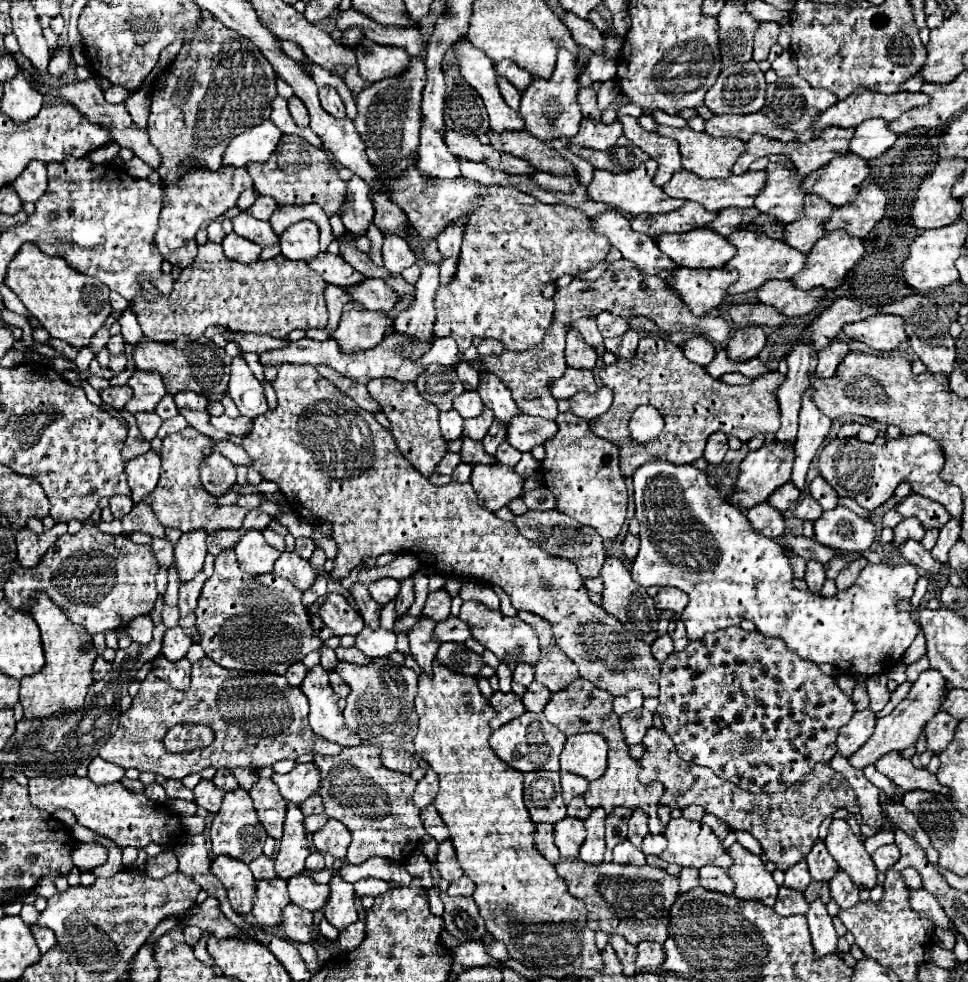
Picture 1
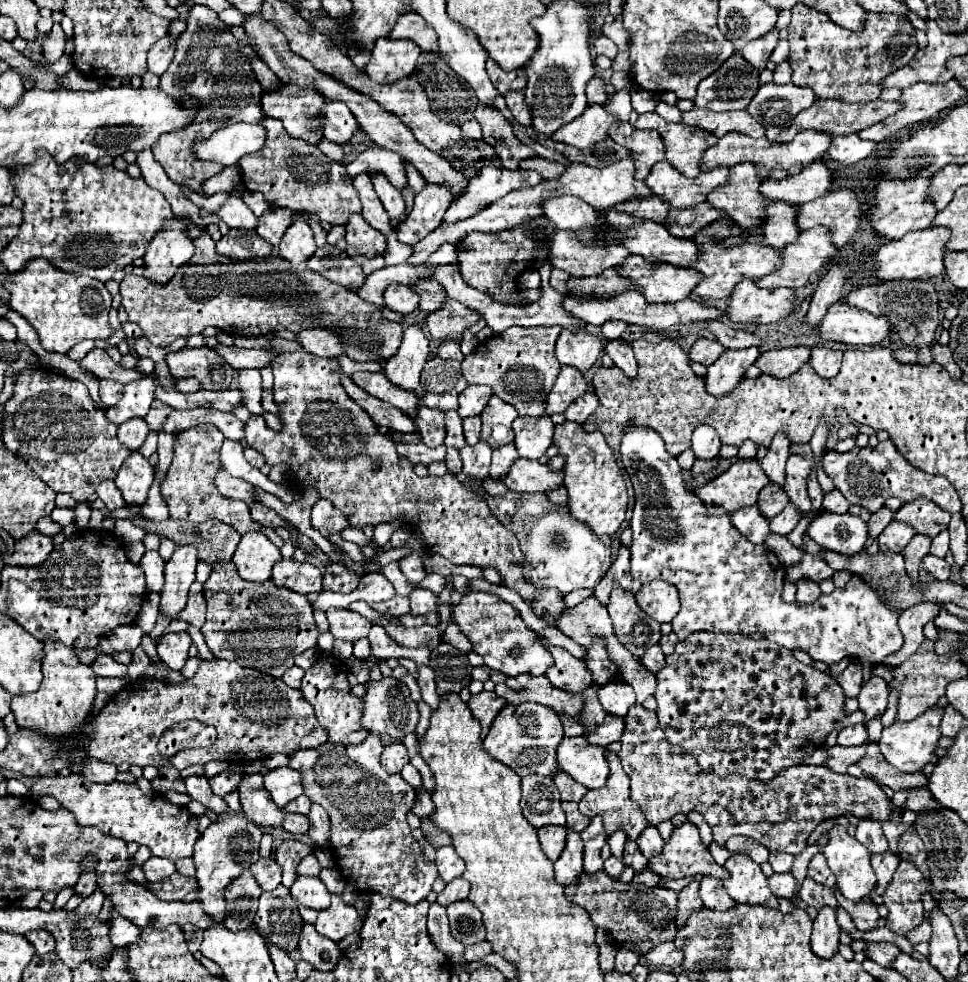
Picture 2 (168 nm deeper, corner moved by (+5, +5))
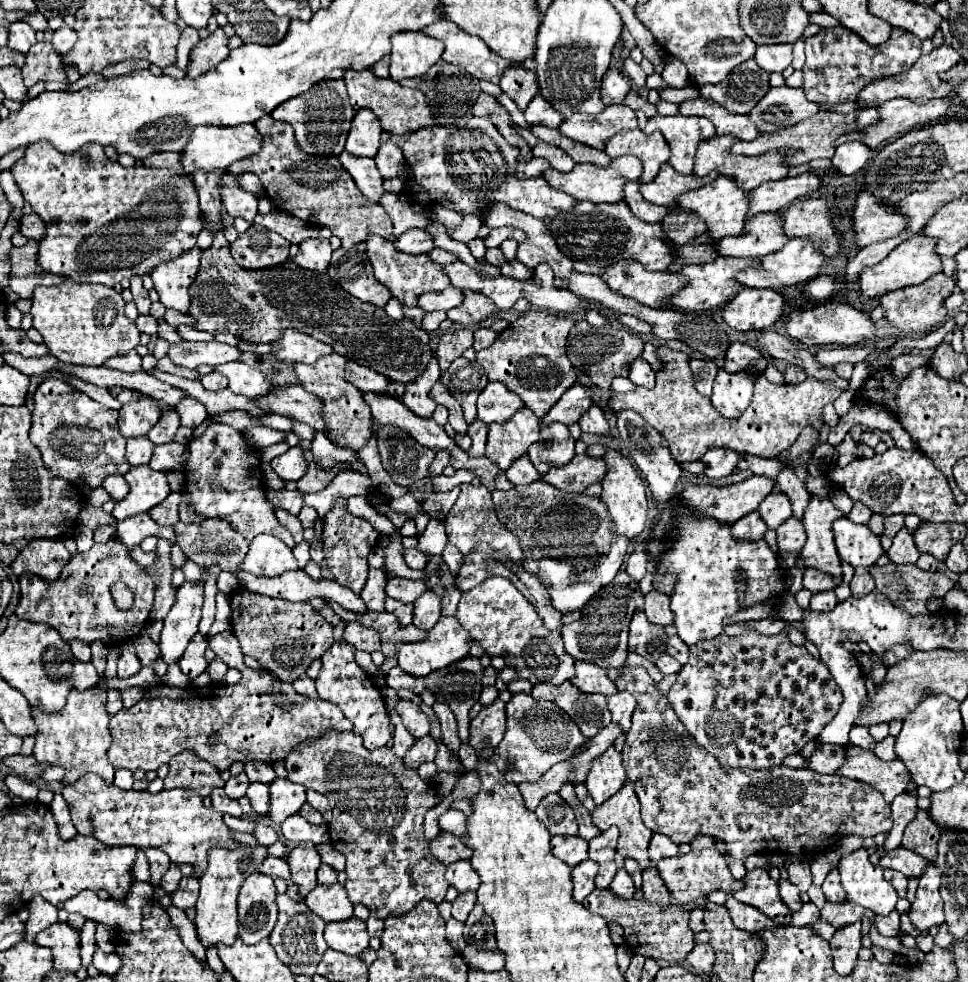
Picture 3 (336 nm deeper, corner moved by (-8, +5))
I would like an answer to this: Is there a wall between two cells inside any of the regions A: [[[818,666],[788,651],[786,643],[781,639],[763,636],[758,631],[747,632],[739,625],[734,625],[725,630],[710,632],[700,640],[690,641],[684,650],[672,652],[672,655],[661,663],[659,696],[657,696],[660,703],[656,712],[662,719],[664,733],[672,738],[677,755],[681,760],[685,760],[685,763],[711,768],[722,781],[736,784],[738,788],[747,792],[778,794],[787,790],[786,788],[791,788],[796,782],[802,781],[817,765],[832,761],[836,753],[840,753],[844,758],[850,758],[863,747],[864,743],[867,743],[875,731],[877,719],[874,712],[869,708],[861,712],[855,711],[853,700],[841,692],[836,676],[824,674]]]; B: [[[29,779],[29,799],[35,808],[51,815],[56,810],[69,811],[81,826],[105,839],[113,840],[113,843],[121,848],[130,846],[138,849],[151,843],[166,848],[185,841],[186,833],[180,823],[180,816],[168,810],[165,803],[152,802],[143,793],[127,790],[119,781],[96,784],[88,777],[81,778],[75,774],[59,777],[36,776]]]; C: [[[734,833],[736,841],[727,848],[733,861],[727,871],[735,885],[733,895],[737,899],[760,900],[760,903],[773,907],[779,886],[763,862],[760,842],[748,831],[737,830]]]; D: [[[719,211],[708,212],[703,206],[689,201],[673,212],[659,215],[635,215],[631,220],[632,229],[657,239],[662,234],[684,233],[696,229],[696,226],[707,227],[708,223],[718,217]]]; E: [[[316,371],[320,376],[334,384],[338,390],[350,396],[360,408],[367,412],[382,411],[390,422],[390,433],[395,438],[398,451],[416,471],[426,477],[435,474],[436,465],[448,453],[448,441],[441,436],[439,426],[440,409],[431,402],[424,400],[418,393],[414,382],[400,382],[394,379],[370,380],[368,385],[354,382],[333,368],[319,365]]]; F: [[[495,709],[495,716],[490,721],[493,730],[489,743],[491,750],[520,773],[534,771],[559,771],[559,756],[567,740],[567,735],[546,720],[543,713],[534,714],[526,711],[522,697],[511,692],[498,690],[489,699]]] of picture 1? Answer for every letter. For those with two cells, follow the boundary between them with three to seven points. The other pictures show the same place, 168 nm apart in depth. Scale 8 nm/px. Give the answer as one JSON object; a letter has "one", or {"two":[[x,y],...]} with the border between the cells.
{"A":{"two":[[855,711],[837,732],[835,740],[837,752]]},"B":"one","C":{"two":[[736,841],[739,841],[749,851],[761,857]]},"D":"one","E":{"two":[[367,385],[367,391],[380,406],[381,410]]},"F":{"two":[[526,712],[500,725],[493,731]]}}

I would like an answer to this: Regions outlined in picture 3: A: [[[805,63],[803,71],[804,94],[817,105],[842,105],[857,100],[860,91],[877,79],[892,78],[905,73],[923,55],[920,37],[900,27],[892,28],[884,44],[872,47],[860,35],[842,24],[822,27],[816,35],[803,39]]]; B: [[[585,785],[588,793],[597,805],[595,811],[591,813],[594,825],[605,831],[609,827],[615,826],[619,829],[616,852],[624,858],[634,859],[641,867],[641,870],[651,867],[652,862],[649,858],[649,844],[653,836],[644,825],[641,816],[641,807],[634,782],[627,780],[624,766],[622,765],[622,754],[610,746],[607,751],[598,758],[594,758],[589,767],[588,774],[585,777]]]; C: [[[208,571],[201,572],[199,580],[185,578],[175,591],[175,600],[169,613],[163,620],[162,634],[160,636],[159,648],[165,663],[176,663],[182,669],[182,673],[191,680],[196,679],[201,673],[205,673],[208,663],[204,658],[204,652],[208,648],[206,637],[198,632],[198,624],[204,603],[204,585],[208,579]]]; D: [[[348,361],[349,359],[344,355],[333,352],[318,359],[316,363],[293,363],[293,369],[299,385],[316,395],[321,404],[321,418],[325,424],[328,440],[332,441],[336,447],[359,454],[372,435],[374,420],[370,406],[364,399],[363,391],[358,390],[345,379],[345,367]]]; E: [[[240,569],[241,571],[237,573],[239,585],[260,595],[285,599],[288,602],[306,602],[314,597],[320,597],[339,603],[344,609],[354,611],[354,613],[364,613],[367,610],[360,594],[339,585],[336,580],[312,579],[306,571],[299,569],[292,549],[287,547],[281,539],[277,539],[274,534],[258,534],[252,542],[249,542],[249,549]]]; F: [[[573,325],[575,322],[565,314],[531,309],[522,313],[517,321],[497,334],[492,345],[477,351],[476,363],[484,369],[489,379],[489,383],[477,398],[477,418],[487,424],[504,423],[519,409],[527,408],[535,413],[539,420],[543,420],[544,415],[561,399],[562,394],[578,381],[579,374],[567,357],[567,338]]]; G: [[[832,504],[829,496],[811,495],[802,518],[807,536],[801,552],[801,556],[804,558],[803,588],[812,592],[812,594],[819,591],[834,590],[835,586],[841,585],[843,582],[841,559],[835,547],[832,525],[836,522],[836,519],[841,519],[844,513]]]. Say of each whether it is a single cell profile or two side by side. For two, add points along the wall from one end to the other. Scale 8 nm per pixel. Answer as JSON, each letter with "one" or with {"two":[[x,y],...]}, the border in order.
{"A":"one","B":{"two":[[627,780],[603,803],[597,806]]},"C":{"two":[[197,631],[189,639],[177,662]]},"D":"one","E":{"two":[[298,569],[285,570],[278,576],[270,577],[252,574],[244,570],[241,571]]},"F":{"two":[[489,382],[502,382],[523,402],[525,407]]},"G":{"two":[[804,567],[813,566],[828,572],[834,578],[836,585]]}}

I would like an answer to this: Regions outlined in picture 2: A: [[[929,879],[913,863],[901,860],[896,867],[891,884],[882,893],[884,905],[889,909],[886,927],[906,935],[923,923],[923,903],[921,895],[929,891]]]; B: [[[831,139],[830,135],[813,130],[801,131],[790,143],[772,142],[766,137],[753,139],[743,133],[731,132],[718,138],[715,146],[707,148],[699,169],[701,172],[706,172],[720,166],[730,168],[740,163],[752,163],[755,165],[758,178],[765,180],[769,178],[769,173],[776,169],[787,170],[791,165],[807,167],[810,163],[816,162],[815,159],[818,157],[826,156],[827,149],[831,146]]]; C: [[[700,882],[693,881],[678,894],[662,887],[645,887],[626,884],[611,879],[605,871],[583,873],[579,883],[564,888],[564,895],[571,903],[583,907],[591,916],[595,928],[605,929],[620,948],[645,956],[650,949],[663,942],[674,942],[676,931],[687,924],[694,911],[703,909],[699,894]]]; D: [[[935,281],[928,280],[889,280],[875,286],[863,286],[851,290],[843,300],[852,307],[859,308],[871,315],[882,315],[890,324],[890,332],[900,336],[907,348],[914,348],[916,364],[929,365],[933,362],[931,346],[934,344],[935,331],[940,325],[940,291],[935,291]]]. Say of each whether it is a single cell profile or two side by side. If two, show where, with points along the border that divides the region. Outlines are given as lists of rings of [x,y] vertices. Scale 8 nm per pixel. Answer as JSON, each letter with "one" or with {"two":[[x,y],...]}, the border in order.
{"A":"one","B":"one","C":{"two":[[678,894],[675,916],[675,926],[677,928]]},"D":"one"}

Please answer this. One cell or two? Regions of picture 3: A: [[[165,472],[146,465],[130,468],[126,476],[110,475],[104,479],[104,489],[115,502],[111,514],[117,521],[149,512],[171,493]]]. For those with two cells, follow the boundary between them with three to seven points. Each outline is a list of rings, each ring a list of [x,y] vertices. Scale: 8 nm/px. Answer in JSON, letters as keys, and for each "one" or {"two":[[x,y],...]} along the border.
{"A":{"two":[[125,476],[124,480],[128,486],[127,495],[122,501],[115,502]]}}

